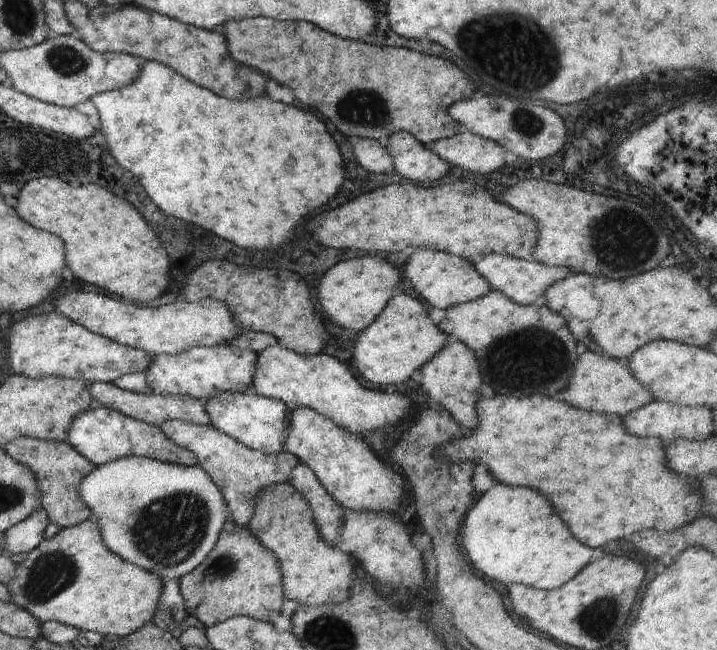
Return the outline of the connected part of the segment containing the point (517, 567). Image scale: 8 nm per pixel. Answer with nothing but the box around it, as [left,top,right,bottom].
[464,486,592,589]

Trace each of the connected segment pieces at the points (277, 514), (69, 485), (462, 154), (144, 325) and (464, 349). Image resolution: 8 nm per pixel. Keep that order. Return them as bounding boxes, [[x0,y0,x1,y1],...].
[[246,482,354,606],[2,437,96,528],[428,129,506,174],[56,292,244,356],[419,339,482,429]]

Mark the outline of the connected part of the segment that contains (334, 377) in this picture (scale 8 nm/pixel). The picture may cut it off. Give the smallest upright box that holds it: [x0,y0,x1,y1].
[251,345,410,432]

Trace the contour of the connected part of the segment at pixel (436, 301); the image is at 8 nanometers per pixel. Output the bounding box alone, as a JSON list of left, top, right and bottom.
[404,250,492,310]

